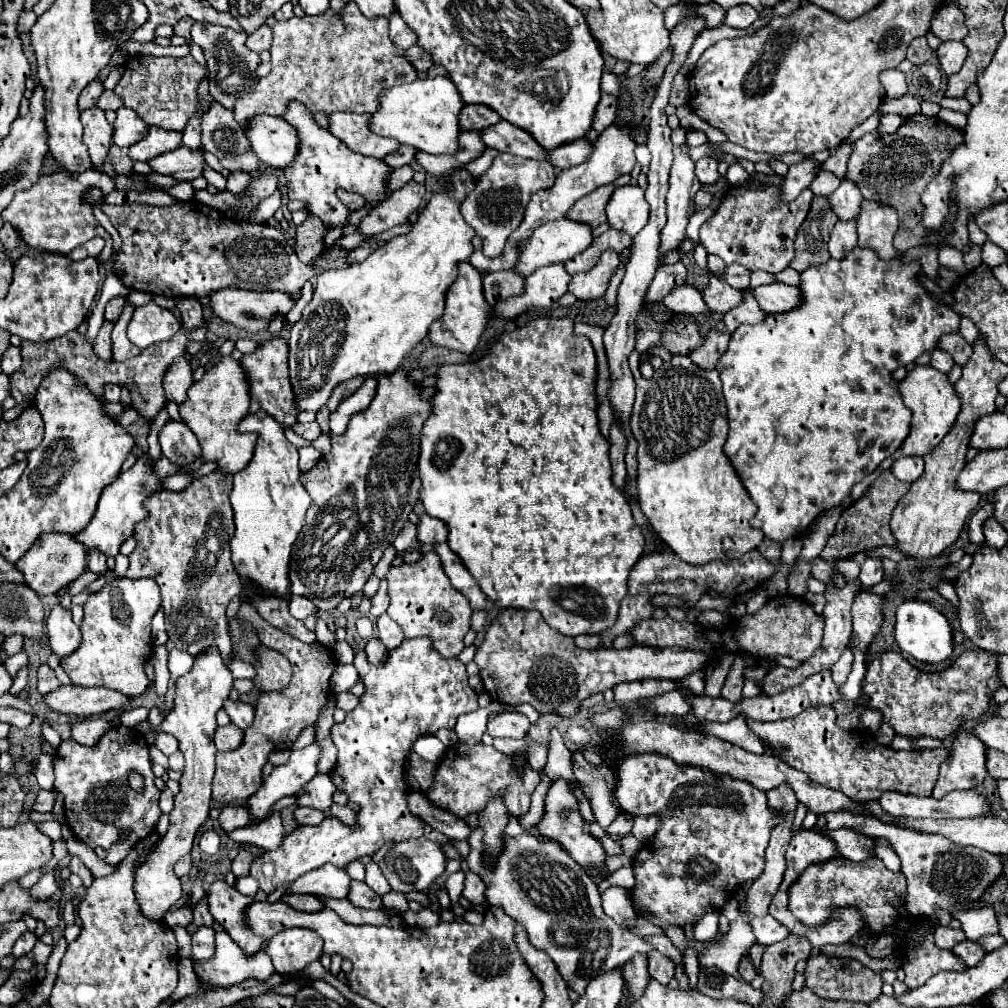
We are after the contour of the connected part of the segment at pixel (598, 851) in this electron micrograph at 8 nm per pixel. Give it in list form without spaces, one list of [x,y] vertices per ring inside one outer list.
[[[558,777],[558,779],[550,785],[550,789],[548,789],[548,793],[546,793],[544,817],[542,817],[542,821],[540,821],[536,827],[538,827],[538,831],[540,831],[542,837],[560,843],[560,845],[570,853],[570,857],[572,857],[578,865],[582,865],[582,867],[602,863],[602,859],[606,857],[602,845],[600,845],[592,835],[588,835],[588,833],[584,831],[584,821],[582,821],[582,815],[580,815],[580,811],[578,811],[578,801],[576,801],[576,797],[574,797],[572,791],[570,791],[568,781],[562,779],[562,777]]]

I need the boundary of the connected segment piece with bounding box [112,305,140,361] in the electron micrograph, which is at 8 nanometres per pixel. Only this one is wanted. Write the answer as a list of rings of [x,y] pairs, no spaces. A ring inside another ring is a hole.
[[[126,305],[120,319],[116,321],[114,329],[112,329],[112,353],[114,353],[114,361],[122,361],[130,355],[136,355],[140,353],[140,349],[136,345],[132,345],[126,337],[126,327],[128,327],[128,321],[130,321],[130,315],[133,314],[134,307]]]

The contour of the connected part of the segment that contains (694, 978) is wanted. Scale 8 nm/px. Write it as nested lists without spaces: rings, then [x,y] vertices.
[[[688,949],[684,954],[685,972],[689,978],[689,986],[692,990],[697,990],[699,963],[696,953]]]

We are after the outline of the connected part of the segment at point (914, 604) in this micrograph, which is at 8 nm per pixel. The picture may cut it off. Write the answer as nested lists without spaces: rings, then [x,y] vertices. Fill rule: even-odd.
[[[906,601],[896,613],[896,643],[898,647],[922,663],[942,663],[954,651],[952,627],[948,619],[926,601]]]

